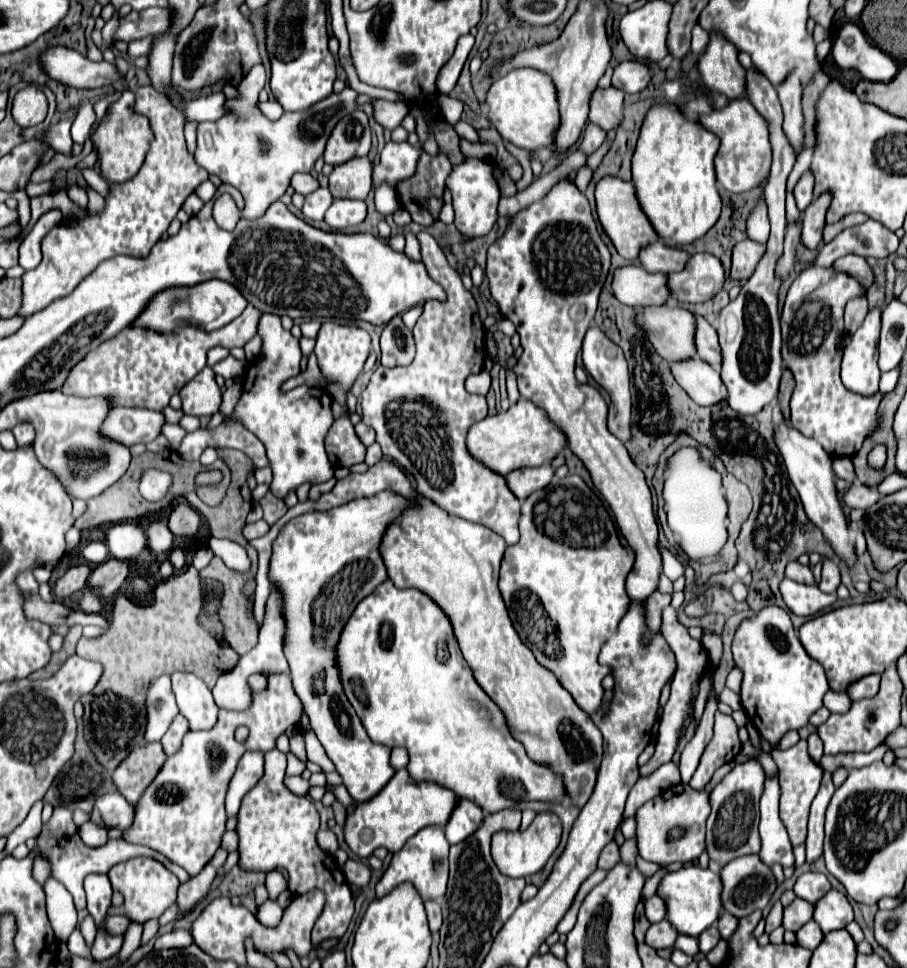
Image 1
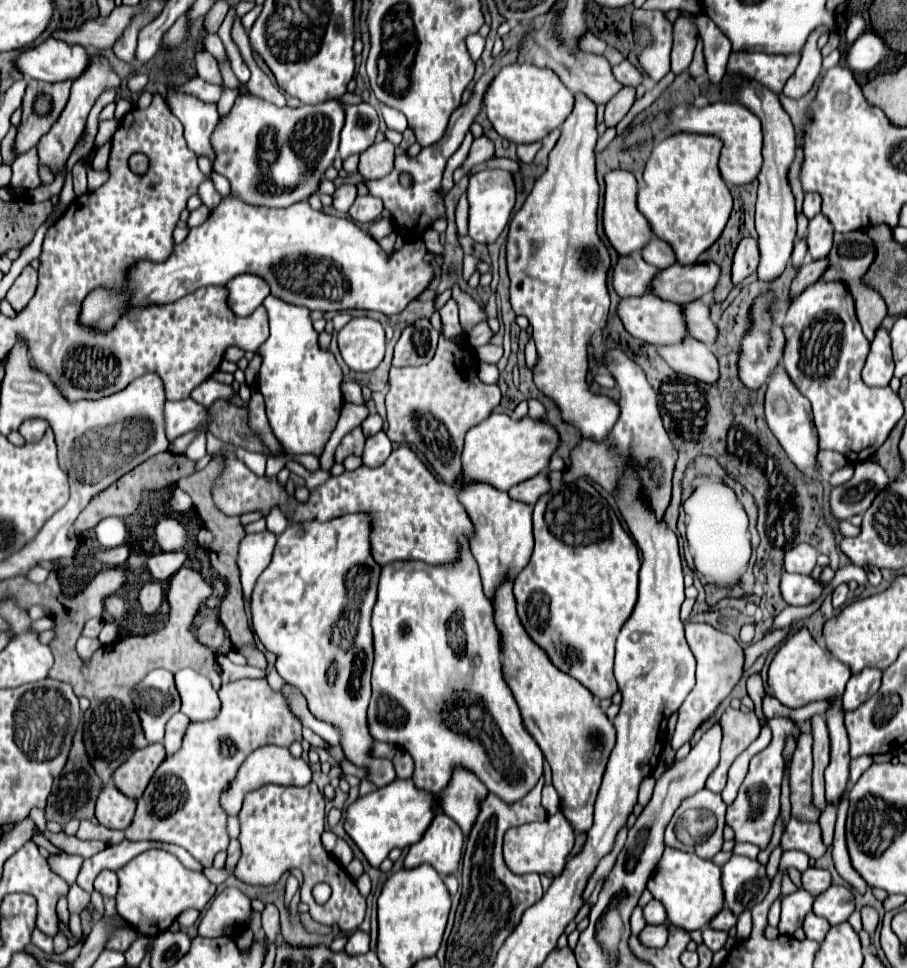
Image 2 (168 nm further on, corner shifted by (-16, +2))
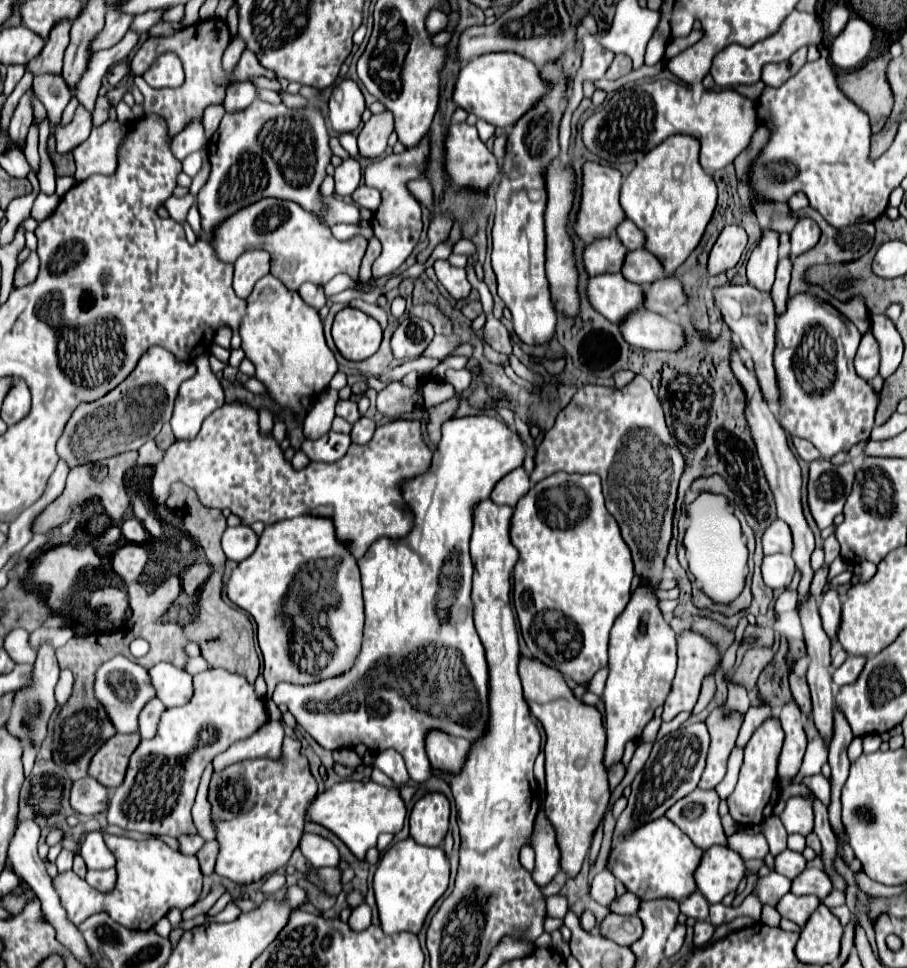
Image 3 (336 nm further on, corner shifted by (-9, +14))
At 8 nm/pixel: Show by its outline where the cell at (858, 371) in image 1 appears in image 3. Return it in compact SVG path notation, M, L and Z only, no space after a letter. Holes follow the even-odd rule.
M865 332L855 356L855 370L861 378L873 380L879 372L879 344L871 332Z

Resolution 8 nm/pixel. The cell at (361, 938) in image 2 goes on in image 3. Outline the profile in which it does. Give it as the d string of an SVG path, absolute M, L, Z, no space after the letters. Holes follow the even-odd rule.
M361 904L361 906L353 908L353 912L351 912L351 916L349 916L349 926L351 926L351 930L361 932L361 930L369 928L369 924L371 924L371 910L369 910L369 906L367 906L367 904Z

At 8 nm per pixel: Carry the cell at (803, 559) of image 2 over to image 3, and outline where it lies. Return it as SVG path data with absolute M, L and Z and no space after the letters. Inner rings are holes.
M783 520L773 522L763 534L763 552L769 556L769 554L791 554L791 550L793 550L791 528Z

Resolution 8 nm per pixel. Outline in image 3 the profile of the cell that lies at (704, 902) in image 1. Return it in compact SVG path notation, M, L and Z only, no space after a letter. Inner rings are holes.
M663 816L637 828L637 832L633 832L629 838L621 838L619 856L611 862L611 872L627 886L629 892L641 896L641 900L671 898L681 902L697 892L695 870L697 864L701 864L703 854L705 852L697 848L689 836L685 836L673 822Z

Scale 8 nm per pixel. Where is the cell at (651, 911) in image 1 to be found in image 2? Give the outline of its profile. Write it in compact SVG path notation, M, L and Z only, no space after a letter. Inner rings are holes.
M650 900L650 902L642 908L642 912L644 912L646 924L664 924L664 922L666 922L666 910L664 910L664 906L662 906L660 902L656 902L656 900Z

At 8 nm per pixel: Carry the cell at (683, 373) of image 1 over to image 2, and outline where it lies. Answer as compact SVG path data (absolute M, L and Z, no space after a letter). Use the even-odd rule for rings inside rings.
M696 338L680 340L680 344L656 346L658 354L666 360L666 364L690 378L700 382L716 382L718 380L718 360L712 354L710 346L698 342Z

